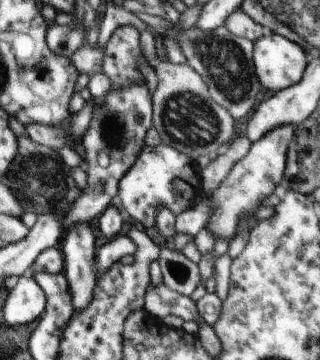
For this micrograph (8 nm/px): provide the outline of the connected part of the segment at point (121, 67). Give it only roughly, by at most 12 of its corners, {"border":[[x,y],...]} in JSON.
{"border":[[117,27],[107,41],[102,72],[109,91],[146,83],[149,65],[135,27]]}

